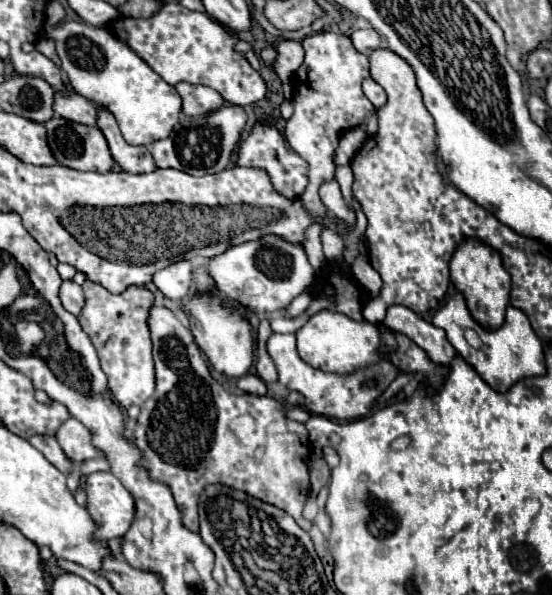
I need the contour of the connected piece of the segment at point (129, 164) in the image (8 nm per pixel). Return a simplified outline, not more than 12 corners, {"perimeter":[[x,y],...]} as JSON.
{"perimeter":[[98,109],[98,127],[122,171],[156,169],[150,151],[128,145],[114,115]]}

